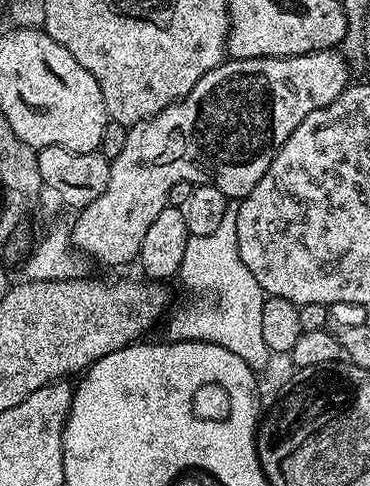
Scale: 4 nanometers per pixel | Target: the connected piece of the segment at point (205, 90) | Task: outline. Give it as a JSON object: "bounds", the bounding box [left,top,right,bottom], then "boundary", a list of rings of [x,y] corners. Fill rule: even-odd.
{"bounds":[70,50,350,264],"boundary":[[[329,50],[327,52],[311,52],[309,56],[267,56],[249,60],[228,58],[217,68],[210,70],[210,74],[202,74],[202,78],[198,78],[198,86],[194,86],[194,90],[190,90],[190,94],[186,94],[181,100],[175,100],[170,106],[166,106],[157,116],[131,125],[125,131],[128,133],[124,136],[124,145],[121,146],[120,153],[116,157],[113,155],[110,160],[110,182],[106,182],[106,190],[102,194],[98,194],[98,198],[94,198],[94,202],[90,202],[90,206],[79,209],[75,213],[76,221],[70,224],[73,249],[82,250],[85,257],[93,256],[100,264],[128,264],[131,260],[133,263],[139,257],[142,237],[146,234],[146,226],[150,226],[150,222],[154,222],[154,218],[158,218],[158,214],[162,214],[162,210],[169,207],[168,191],[170,186],[174,186],[174,182],[185,180],[194,186],[213,184],[218,186],[218,190],[222,190],[222,194],[226,194],[229,198],[248,196],[250,190],[254,190],[255,184],[266,174],[267,167],[270,166],[275,155],[278,154],[278,150],[286,142],[286,138],[290,138],[290,134],[294,134],[294,130],[308,117],[310,112],[330,106],[330,102],[334,102],[343,94],[344,89],[350,83],[348,65],[350,65],[349,61],[339,51]]]}

